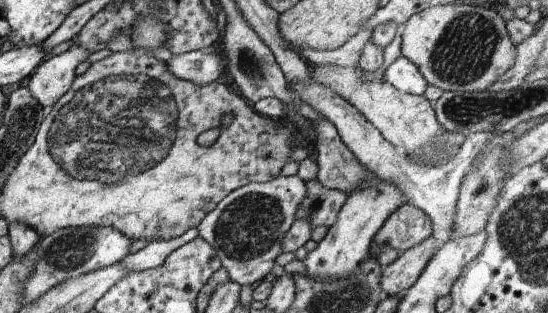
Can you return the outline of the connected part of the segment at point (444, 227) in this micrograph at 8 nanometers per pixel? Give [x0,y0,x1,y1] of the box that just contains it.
[288,78,495,243]

